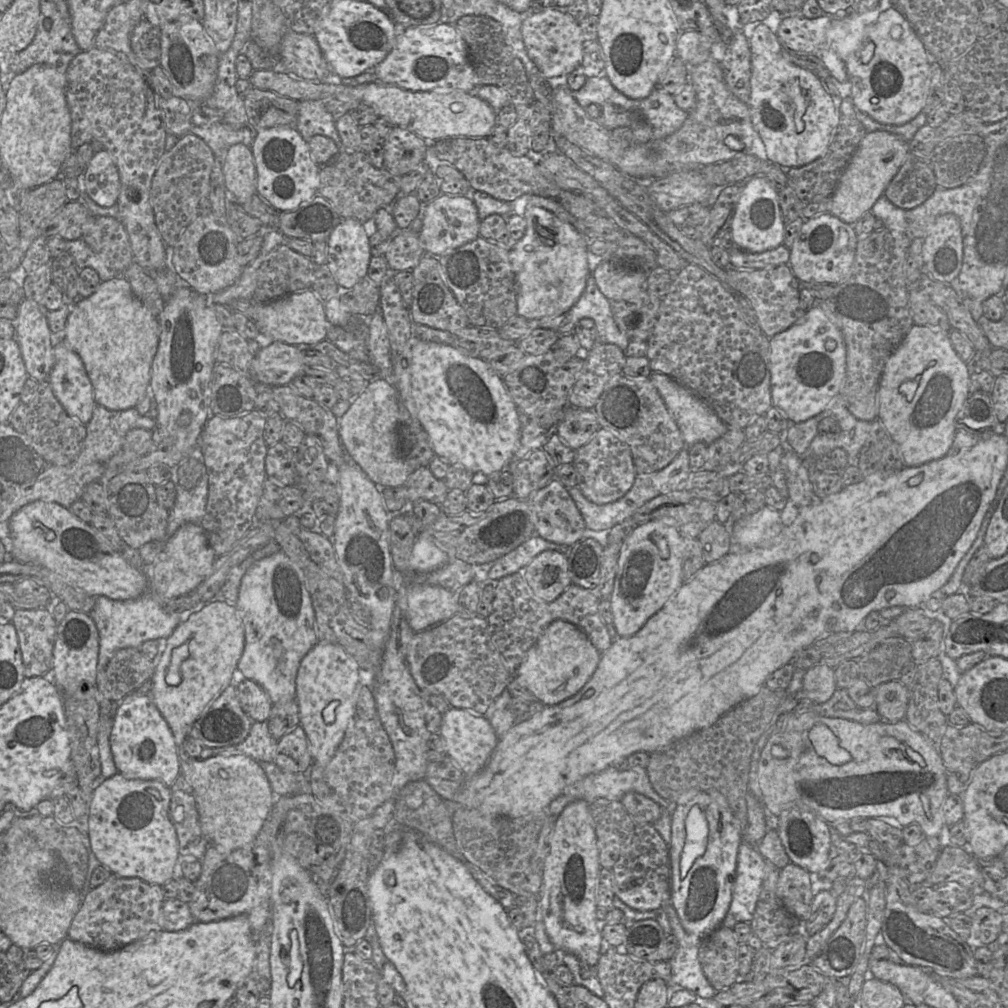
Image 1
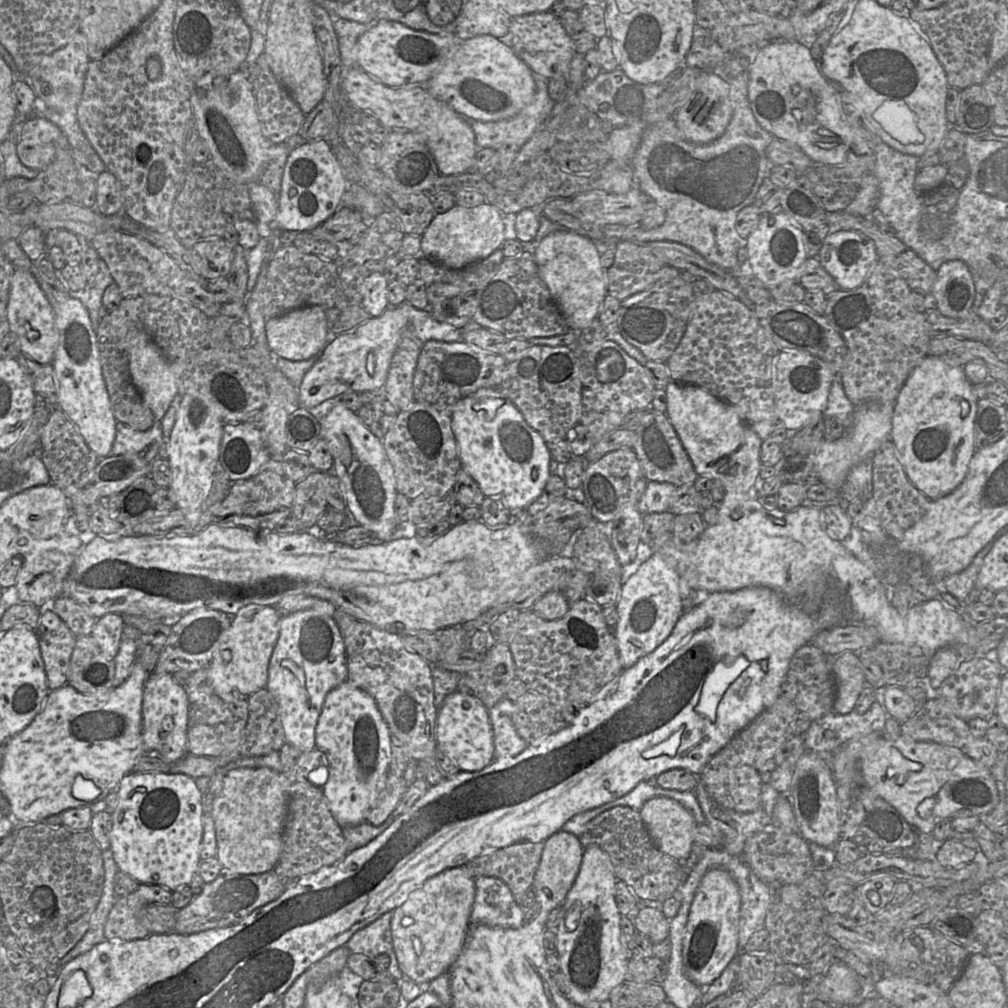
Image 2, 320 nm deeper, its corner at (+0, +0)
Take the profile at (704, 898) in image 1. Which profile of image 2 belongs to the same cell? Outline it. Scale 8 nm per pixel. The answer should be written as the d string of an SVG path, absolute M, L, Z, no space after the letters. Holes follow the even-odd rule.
M723 868L708 870L693 898L683 939L683 963L687 976L708 987L738 956L741 898L733 877Z

